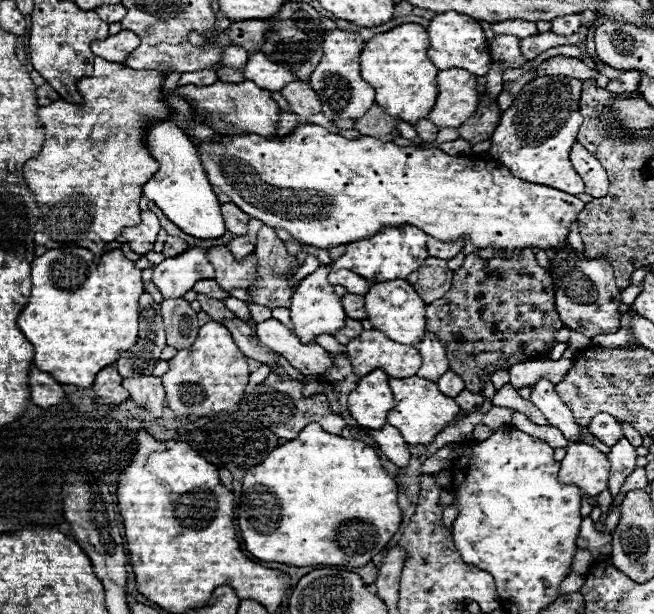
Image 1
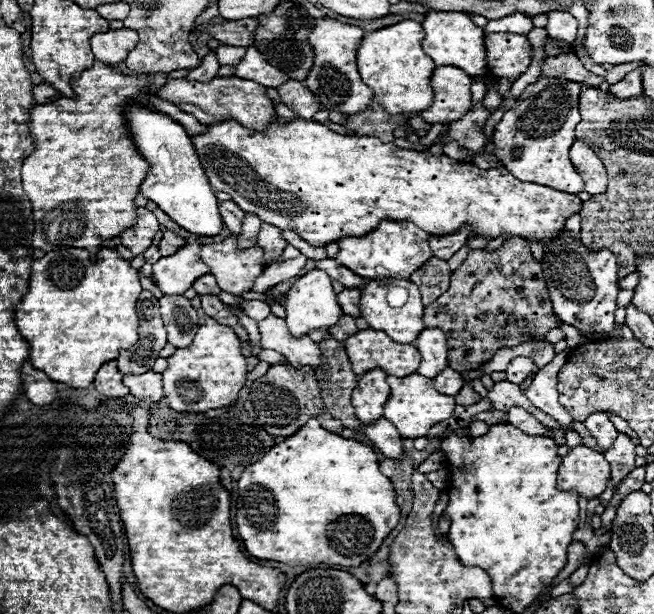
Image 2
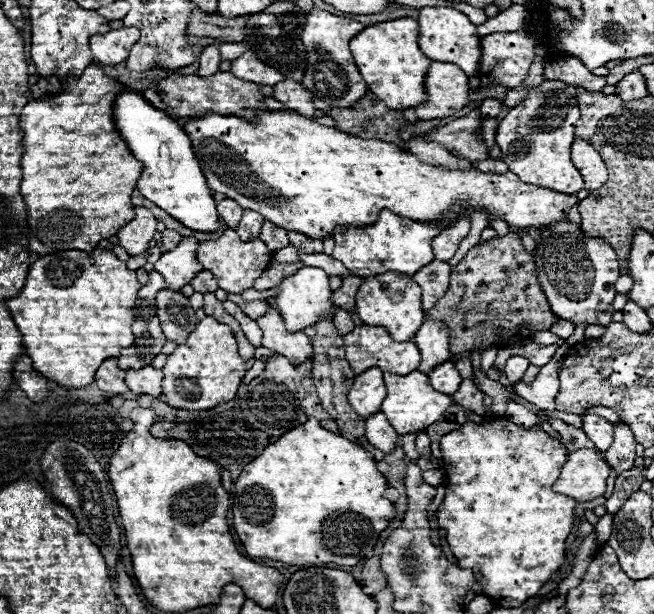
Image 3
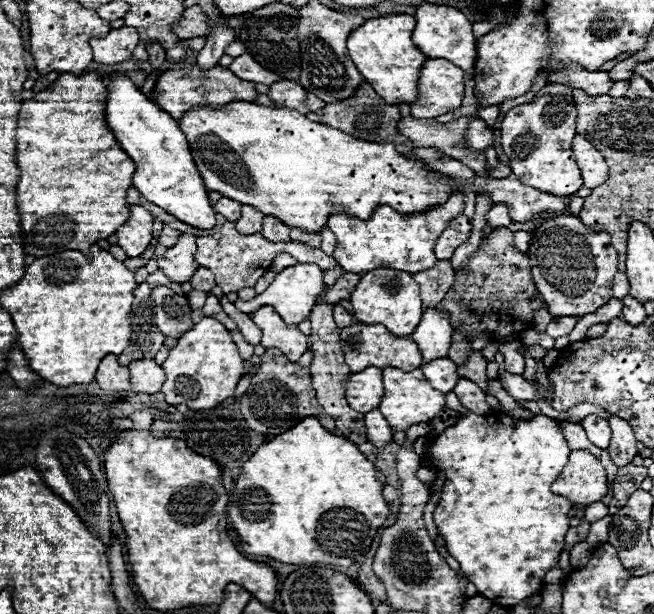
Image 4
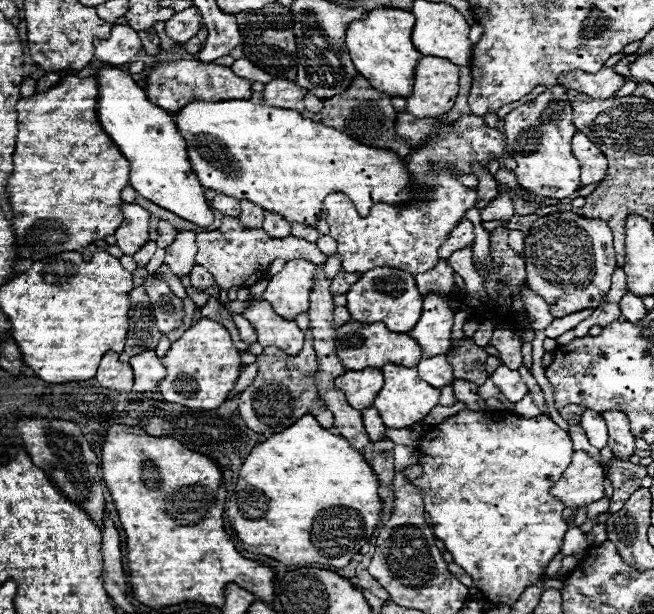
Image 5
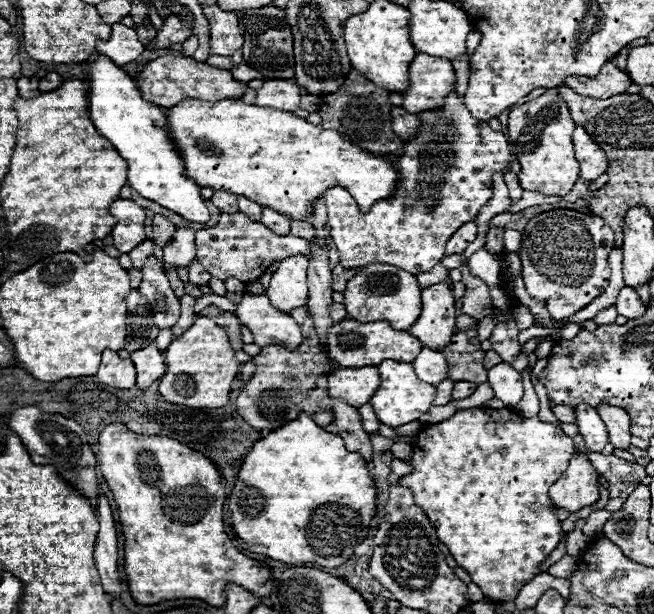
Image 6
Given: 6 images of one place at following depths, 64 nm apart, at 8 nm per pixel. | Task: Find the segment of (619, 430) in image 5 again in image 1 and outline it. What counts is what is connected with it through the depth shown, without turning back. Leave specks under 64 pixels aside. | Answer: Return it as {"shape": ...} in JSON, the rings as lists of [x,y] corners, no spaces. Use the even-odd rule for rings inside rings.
{"shape":[[[622,438],[620,442],[616,442],[612,446],[612,452],[608,454],[608,460],[612,464],[610,468],[610,486],[608,490],[612,492],[612,496],[620,494],[620,488],[624,484],[624,480],[634,472],[636,468],[636,452],[634,446],[630,446],[630,442],[626,438]]]}

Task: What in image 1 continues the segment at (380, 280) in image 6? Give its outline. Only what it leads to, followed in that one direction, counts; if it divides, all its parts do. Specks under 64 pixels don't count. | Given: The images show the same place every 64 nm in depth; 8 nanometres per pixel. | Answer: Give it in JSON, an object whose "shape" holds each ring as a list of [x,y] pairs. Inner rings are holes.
{"shape":[[[390,280],[384,284],[374,284],[372,292],[368,292],[364,300],[368,320],[374,324],[376,330],[384,332],[388,338],[398,340],[400,344],[414,346],[426,334],[426,304],[406,280]]]}

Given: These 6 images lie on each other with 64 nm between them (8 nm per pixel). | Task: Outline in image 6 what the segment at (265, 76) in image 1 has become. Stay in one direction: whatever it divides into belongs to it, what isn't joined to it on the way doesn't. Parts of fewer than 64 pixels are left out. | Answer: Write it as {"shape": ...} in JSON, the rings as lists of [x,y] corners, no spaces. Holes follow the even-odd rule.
{"shape":[[[240,62],[240,64],[234,66],[230,72],[232,72],[232,76],[236,76],[236,80],[240,80],[240,82],[250,82],[250,80],[254,80],[254,78],[258,78],[258,80],[266,80],[258,70],[250,68],[246,62]]]}

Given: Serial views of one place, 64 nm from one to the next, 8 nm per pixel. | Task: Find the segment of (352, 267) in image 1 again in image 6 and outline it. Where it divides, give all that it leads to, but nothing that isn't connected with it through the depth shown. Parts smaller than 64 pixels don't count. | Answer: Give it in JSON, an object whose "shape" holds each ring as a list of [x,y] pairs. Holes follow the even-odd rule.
{"shape":[[[452,92],[452,94],[448,96],[444,108],[440,108],[440,110],[430,110],[430,112],[422,112],[422,114],[420,114],[420,120],[422,120],[422,130],[418,132],[418,136],[416,136],[414,140],[406,142],[406,148],[404,148],[406,152],[404,152],[402,156],[398,156],[398,158],[392,160],[392,162],[396,164],[398,172],[400,172],[400,182],[398,182],[396,194],[394,194],[392,198],[388,198],[388,200],[378,200],[378,202],[370,208],[368,214],[362,214],[362,212],[358,210],[358,204],[356,204],[354,200],[350,200],[350,194],[348,194],[344,188],[334,186],[334,188],[330,188],[330,190],[324,194],[324,204],[326,204],[326,208],[328,208],[330,236],[332,236],[336,248],[338,248],[338,252],[340,252],[340,264],[342,264],[344,268],[348,268],[348,270],[350,270],[350,268],[364,268],[364,266],[370,266],[370,264],[392,264],[392,266],[398,266],[398,268],[402,268],[402,270],[406,270],[406,272],[410,272],[410,274],[428,272],[430,268],[434,268],[434,266],[442,260],[442,256],[444,256],[444,244],[448,242],[448,238],[452,236],[452,232],[456,232],[456,228],[460,228],[460,224],[470,222],[470,220],[478,214],[478,210],[492,198],[492,174],[506,170],[508,164],[512,162],[508,138],[506,138],[502,132],[492,130],[484,120],[476,120],[476,118],[466,110],[466,106],[460,102],[460,98],[456,96],[456,92]]]}

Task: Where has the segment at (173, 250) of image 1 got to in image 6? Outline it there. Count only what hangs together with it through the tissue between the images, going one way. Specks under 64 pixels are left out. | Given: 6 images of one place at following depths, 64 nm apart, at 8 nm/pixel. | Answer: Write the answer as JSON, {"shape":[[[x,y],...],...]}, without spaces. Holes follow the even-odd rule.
{"shape":[[[158,214],[154,216],[152,226],[154,226],[154,242],[158,246],[164,246],[172,238],[172,234],[176,232],[176,226],[172,222],[168,222],[164,216],[158,216]]]}

